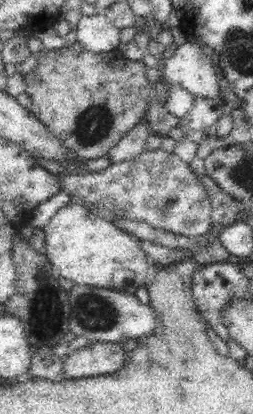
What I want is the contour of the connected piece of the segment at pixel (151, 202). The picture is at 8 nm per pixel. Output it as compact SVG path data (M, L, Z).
M158 149L114 162L99 172L66 172L55 177L69 195L78 195L98 208L108 208L113 215L143 221L152 227L184 234L188 238L198 238L208 234L213 227L212 208L208 191L188 165L175 153Z

